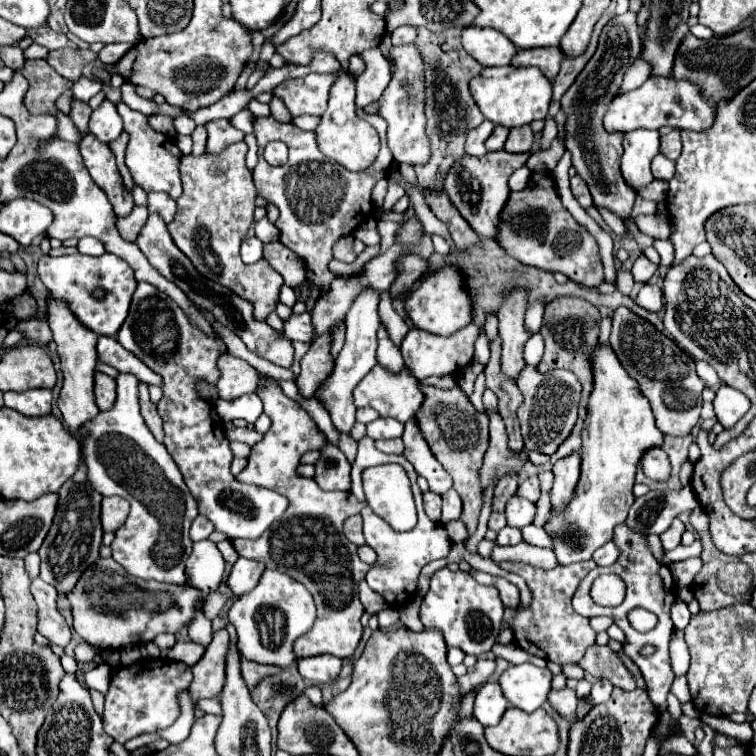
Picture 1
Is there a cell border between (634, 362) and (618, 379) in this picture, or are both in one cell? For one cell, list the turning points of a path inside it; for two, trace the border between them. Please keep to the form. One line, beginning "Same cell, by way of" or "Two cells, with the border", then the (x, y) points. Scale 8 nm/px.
Two cells, with the border (609, 345), (614, 349), (618, 360), (626, 369), (626, 372), (639, 384), (642, 394), (648, 398), (656, 426), (663, 435)

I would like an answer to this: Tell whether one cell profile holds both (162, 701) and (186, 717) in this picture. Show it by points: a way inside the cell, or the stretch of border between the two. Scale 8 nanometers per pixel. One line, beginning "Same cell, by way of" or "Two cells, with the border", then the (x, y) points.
Two cells, with the border (124, 745), (131, 739), (145, 733), (163, 731), (163, 729), (172, 726), (176, 722), (177, 717), (180, 716), (179, 695), (182, 692), (189, 691)

